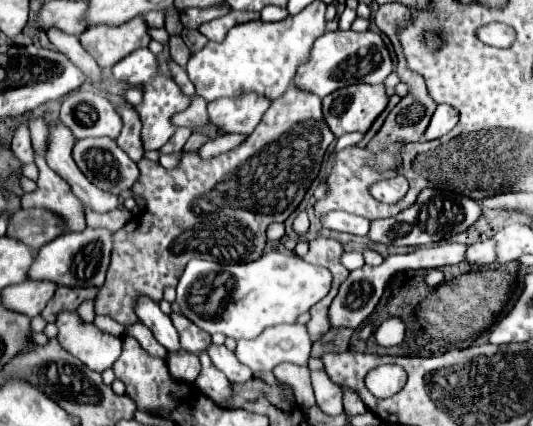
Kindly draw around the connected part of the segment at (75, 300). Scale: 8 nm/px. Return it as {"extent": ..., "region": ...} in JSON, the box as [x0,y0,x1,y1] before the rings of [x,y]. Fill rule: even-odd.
{"extent":[40,286,98,322],"region":[[[60,286],[60,288],[56,288],[54,298],[46,304],[46,308],[40,316],[46,322],[54,322],[56,314],[60,310],[76,310],[84,300],[94,298],[96,292],[98,292],[98,288],[66,288],[66,286]]]}

